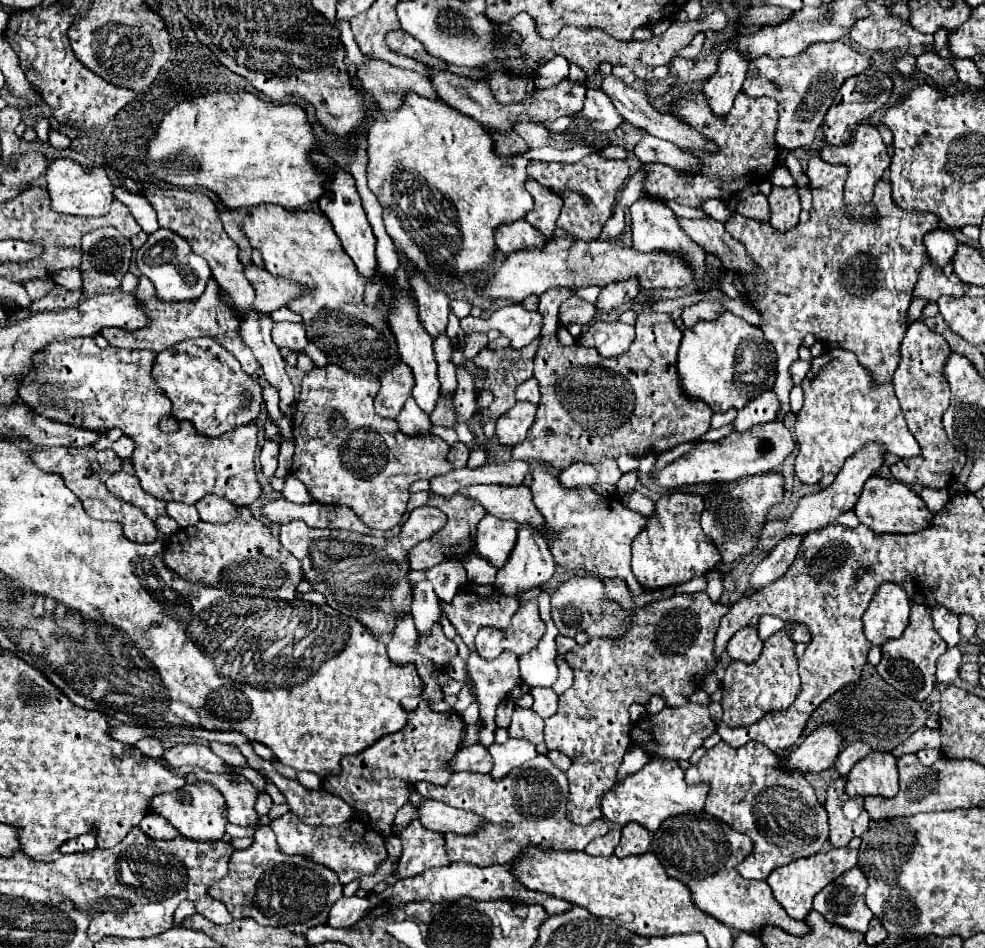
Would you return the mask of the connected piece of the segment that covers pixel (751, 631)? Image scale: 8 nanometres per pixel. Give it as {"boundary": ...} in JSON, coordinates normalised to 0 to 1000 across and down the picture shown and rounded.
{"boundary":[[[756,661],[752,666],[748,666],[740,678],[736,689],[742,695],[750,695],[750,697],[766,697],[773,691],[775,678],[769,672],[769,664],[766,661]]]}

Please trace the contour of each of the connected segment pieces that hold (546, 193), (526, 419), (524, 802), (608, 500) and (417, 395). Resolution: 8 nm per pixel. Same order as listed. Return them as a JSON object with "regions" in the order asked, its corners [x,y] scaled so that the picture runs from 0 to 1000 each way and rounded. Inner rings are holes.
{"regions":[[[[537,189],[533,193],[533,197],[541,206],[541,210],[543,210],[543,216],[533,227],[533,233],[537,233],[539,237],[543,237],[547,244],[551,244],[553,250],[559,250],[561,244],[565,242],[563,233],[565,233],[565,229],[570,225],[572,212],[568,210],[568,206],[559,204],[557,199],[553,199],[547,193],[543,193],[543,189]]],[[[525,425],[519,434],[511,436],[505,442],[505,450],[503,450],[507,467],[517,469],[517,472],[531,467],[541,448],[543,434],[545,434],[545,429],[539,425]]],[[[553,794],[543,796],[531,809],[525,809],[511,822],[501,822],[498,815],[460,815],[454,828],[427,824],[421,830],[425,836],[438,843],[446,843],[452,849],[482,858],[492,864],[490,874],[484,879],[458,881],[458,885],[452,885],[456,908],[474,908],[486,915],[494,915],[503,910],[517,910],[527,900],[527,893],[533,891],[551,891],[570,898],[594,896],[602,885],[612,883],[618,877],[612,864],[606,864],[594,872],[576,864],[576,820]],[[511,868],[519,868],[519,872],[513,872]]],[[[549,493],[541,497],[539,518],[541,518],[543,535],[553,545],[553,560],[557,560],[557,562],[553,562],[553,571],[563,590],[563,596],[578,600],[578,602],[592,602],[592,604],[608,609],[608,611],[628,609],[637,615],[637,619],[643,628],[653,626],[653,618],[645,613],[645,609],[641,604],[641,573],[649,564],[649,560],[653,560],[653,556],[657,552],[657,547],[653,543],[635,535],[626,522],[614,524],[614,522],[608,522],[606,518],[602,518],[600,514],[588,514],[588,518],[580,518],[580,522],[576,522],[576,518],[572,518],[572,514],[568,514],[568,505]]],[[[405,307],[405,328],[401,328],[401,332],[397,332],[397,349],[403,358],[403,366],[405,366],[405,377],[419,389],[419,398],[421,398],[421,408],[419,408],[419,421],[423,423],[423,427],[438,438],[444,429],[446,423],[446,398],[444,398],[444,381],[440,374],[440,358],[438,353],[429,347],[425,334],[423,334],[423,326],[421,322],[415,320],[415,315]]]]}

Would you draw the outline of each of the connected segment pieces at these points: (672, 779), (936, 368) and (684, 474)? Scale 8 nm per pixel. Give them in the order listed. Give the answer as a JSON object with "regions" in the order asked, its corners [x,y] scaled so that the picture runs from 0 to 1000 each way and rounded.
{"regions":[[[[661,801],[651,813],[637,818],[632,826],[620,830],[610,839],[610,855],[618,866],[630,872],[645,866],[659,877],[665,877],[671,866],[681,860],[714,853],[716,841],[718,828],[697,828],[693,822],[693,811],[683,801]]],[[[927,339],[915,362],[915,381],[907,396],[907,406],[915,431],[921,442],[921,450],[935,469],[935,480],[925,484],[913,484],[905,491],[905,501],[919,512],[935,512],[943,516],[963,516],[970,509],[970,499],[980,493],[980,478],[972,476],[957,453],[957,436],[963,429],[965,412],[957,400],[955,387],[965,372],[961,360],[945,349],[937,339]]],[[[783,444],[777,448],[766,448],[756,457],[742,457],[730,465],[712,465],[702,476],[679,488],[675,495],[665,501],[671,514],[691,514],[691,512],[708,512],[708,509],[726,509],[726,507],[744,507],[754,505],[758,501],[769,501],[775,497],[783,497],[791,493],[797,482],[807,474],[805,457],[793,446]]]]}

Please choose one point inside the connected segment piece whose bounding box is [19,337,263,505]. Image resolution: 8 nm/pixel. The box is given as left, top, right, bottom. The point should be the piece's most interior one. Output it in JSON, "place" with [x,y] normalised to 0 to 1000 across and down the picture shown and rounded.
{"place":[77,403]}

